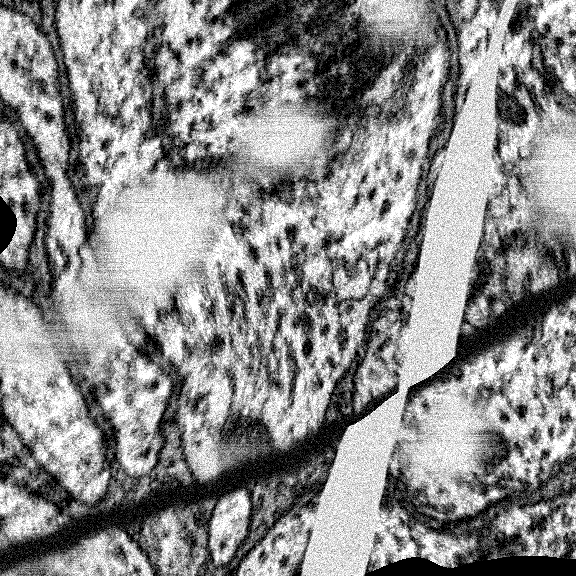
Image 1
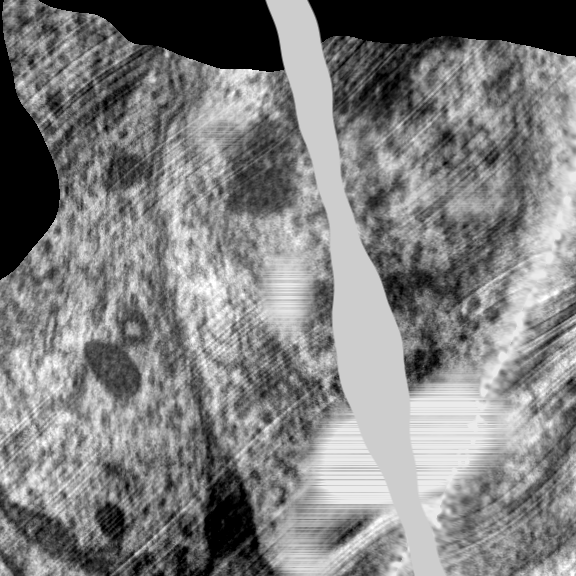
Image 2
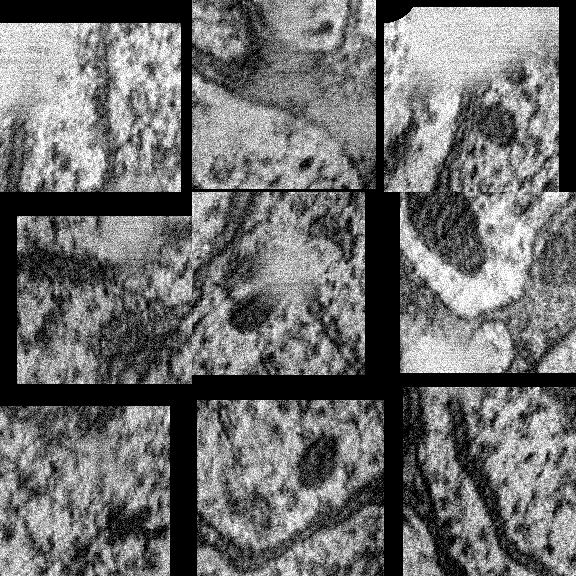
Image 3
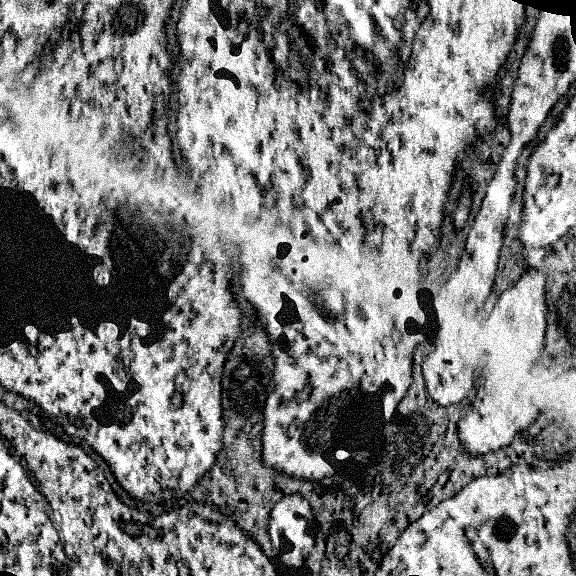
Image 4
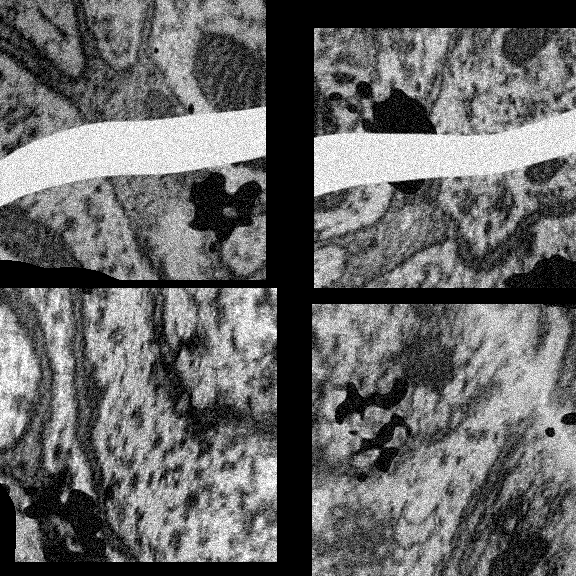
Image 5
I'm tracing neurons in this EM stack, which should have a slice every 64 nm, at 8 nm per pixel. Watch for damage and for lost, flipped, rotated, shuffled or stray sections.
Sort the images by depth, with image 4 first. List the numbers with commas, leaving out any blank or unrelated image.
4, 1, 2, 5, 3

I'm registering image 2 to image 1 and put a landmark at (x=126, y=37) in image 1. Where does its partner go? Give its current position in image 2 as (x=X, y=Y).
(x=529, y=93)

